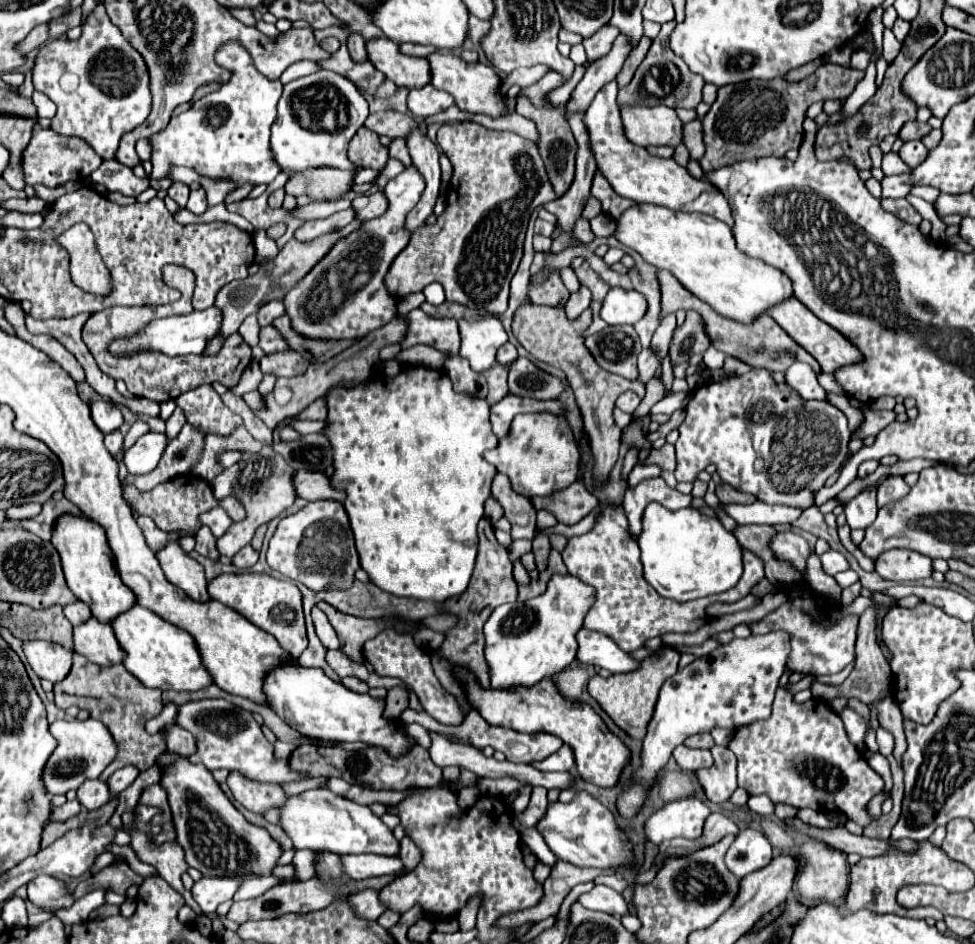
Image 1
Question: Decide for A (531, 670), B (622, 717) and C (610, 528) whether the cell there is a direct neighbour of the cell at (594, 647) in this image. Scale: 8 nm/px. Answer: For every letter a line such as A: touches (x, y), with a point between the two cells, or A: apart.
A: touches (577, 642)
B: touches (628, 671)
C: touches (608, 636)

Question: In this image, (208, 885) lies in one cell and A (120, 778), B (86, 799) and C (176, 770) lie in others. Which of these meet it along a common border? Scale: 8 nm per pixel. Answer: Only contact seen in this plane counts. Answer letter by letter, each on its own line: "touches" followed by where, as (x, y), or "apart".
A: apart
B: apart
C: touches (224, 876)

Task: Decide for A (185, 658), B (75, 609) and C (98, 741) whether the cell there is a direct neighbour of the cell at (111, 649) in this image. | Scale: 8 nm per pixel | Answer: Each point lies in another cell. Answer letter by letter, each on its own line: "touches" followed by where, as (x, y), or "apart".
A: touches (117, 641)
B: touches (82, 622)
C: apart

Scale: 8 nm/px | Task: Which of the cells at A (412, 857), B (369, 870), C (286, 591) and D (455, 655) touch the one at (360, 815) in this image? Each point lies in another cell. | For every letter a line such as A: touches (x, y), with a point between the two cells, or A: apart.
A: touches (399, 848)
B: touches (370, 853)
C: apart
D: apart

